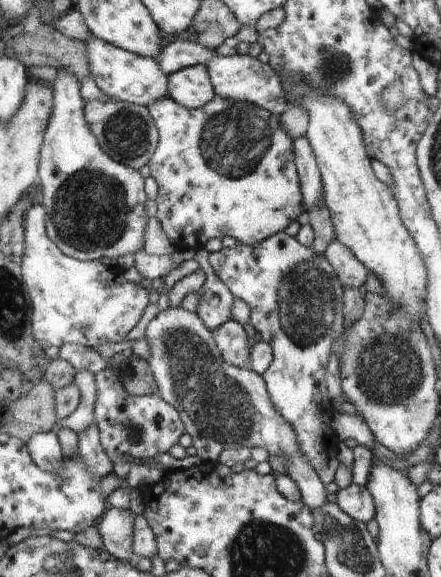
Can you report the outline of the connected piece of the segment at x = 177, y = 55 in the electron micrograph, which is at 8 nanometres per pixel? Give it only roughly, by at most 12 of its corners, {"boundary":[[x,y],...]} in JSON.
{"boundary":[[177,38],[155,60],[169,76],[208,65],[214,52]]}

